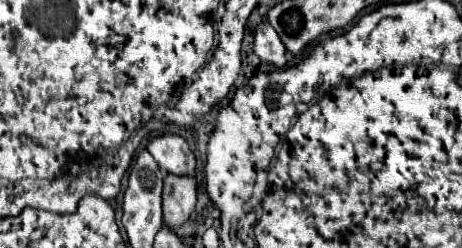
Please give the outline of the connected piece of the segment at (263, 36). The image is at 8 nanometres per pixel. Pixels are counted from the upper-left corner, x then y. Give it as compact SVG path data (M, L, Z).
M269 23L257 25L257 29L255 29L255 47L253 49L255 49L255 55L261 61L265 61L265 63L269 63L273 67L281 69L287 63L287 57L285 57L287 51L281 45L279 35L275 33L275 29Z

